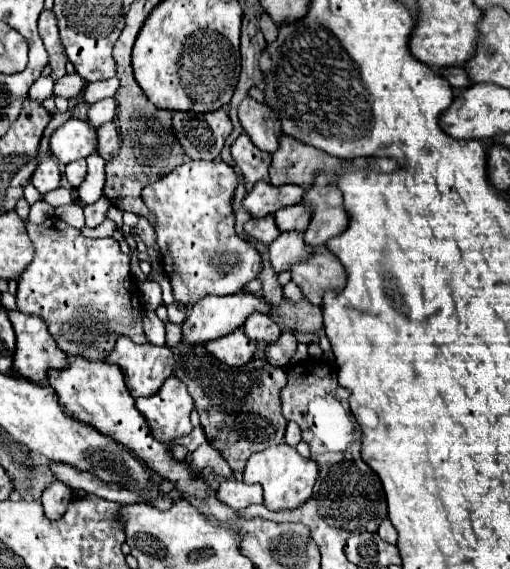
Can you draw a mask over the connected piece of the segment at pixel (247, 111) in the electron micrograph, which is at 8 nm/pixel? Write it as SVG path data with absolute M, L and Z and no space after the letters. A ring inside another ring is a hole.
M247 97L239 105L239 121L255 147L267 153L273 153L277 149L281 127L277 127L277 117L273 115L273 111L269 111L265 103L257 103L255 99Z

